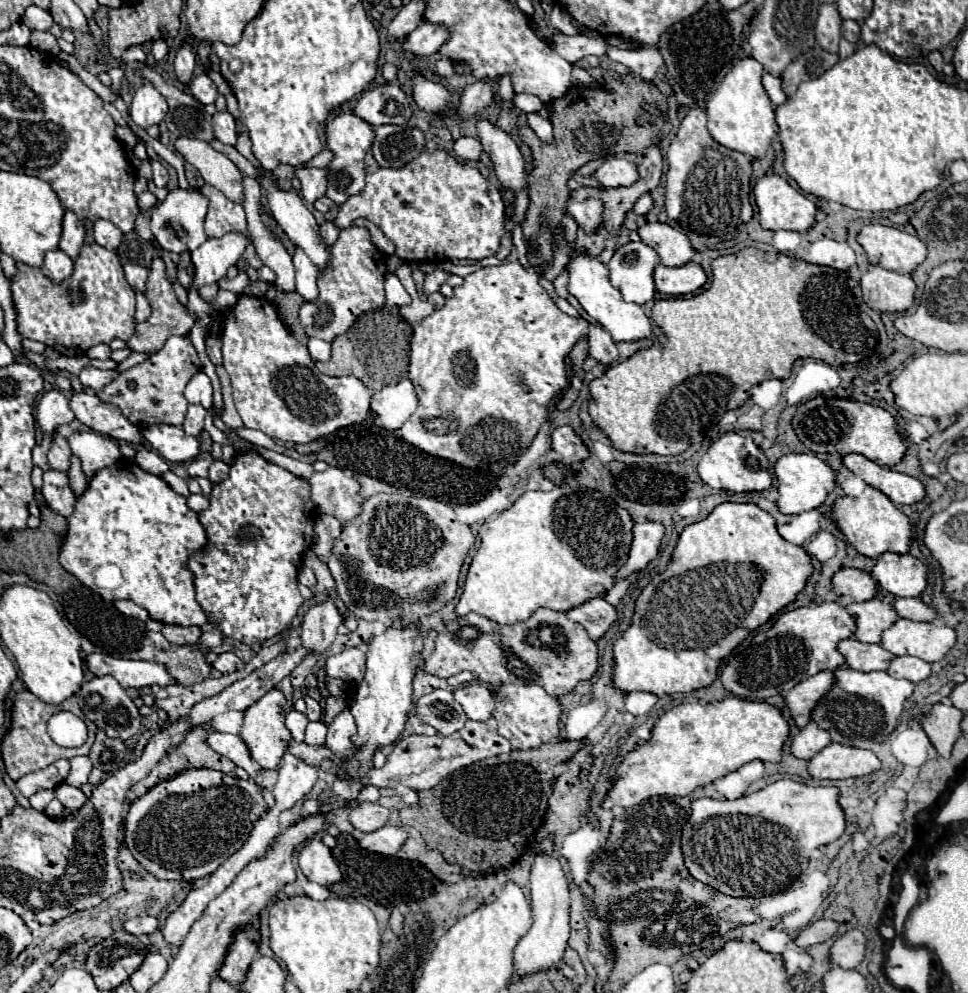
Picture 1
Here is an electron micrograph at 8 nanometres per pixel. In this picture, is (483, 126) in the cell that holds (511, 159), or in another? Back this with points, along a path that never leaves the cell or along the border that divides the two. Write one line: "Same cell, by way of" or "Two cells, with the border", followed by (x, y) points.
Same cell, by way of (501, 142)

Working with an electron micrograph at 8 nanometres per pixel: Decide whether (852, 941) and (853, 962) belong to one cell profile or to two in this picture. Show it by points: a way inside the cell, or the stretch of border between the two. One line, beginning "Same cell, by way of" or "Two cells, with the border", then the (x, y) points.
Same cell, by way of (853, 952)

